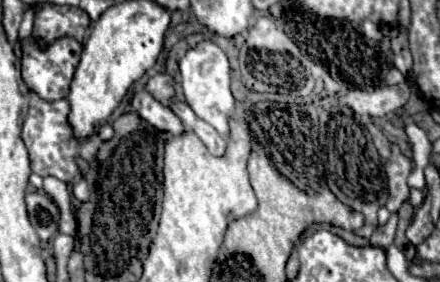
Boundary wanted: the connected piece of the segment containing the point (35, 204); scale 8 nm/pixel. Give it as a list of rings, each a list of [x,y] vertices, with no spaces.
[[[29,191],[25,195],[25,201],[27,201],[31,225],[37,231],[39,239],[49,241],[51,237],[55,237],[59,233],[59,229],[57,229],[59,209],[57,209],[55,201],[41,191]]]

